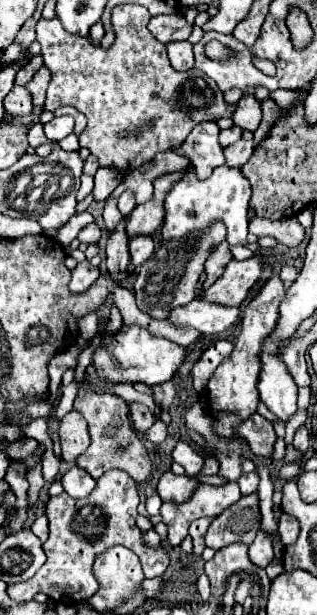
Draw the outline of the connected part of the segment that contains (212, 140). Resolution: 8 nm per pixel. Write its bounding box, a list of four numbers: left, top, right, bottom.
[177,121,225,179]

